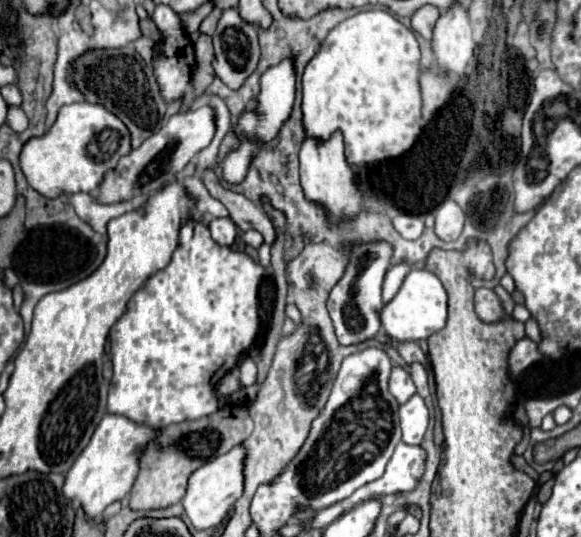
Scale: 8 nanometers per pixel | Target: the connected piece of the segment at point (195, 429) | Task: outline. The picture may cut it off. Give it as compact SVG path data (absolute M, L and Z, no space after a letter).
M248 406L242 408L224 408L210 416L190 420L190 422L178 422L170 424L162 430L162 434L152 440L142 454L140 460L140 472L134 482L134 488L130 492L130 506L134 510L152 510L152 508L164 508L184 498L188 478L194 470L198 470L204 462L226 454L234 444L244 442L254 428L254 422L248 414Z

